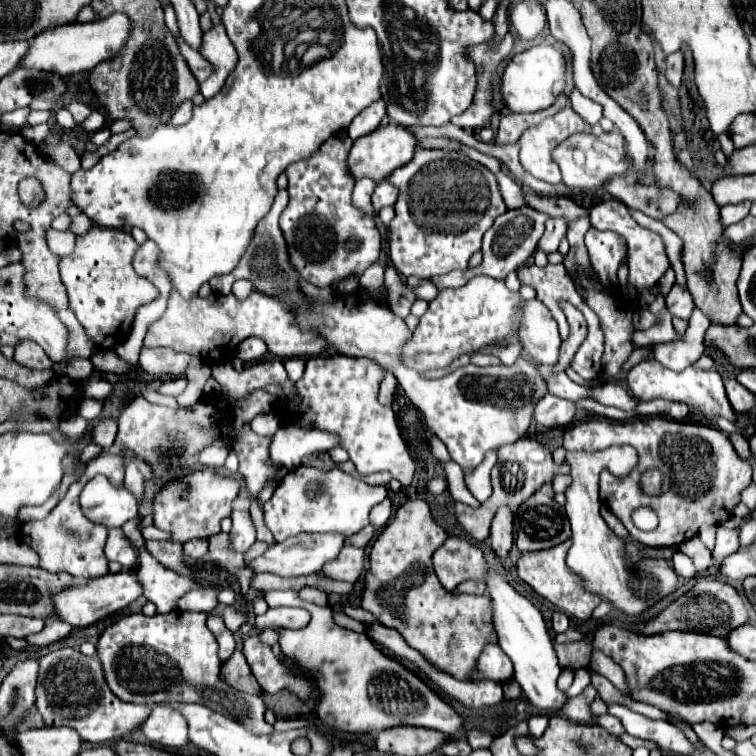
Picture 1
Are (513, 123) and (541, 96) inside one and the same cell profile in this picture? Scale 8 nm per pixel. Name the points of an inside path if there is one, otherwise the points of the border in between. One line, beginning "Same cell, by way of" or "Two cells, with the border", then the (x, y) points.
Two cells, with the border (511, 112), (534, 113), (535, 111), (548, 109), (564, 94)

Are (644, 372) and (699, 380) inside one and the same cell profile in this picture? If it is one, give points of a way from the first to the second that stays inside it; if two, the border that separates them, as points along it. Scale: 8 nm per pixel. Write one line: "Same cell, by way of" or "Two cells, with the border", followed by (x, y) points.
Same cell, by way of (670, 381)

